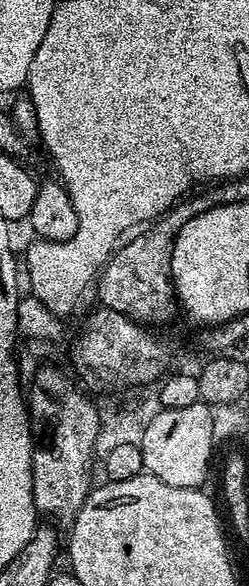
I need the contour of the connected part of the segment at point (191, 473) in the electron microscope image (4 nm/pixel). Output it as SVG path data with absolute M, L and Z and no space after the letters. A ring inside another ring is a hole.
M202 401L187 405L187 409L162 409L147 426L140 448L148 474L167 485L200 488L209 475L209 462L215 448L210 404Z

